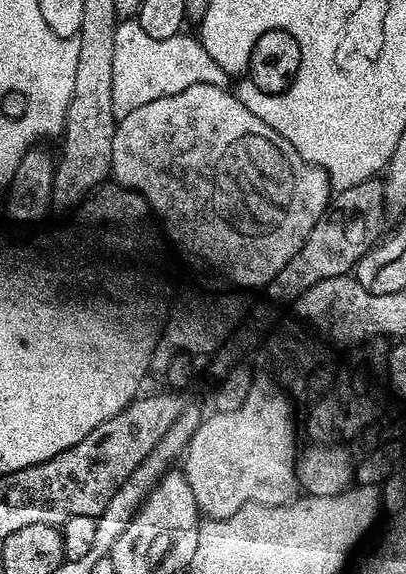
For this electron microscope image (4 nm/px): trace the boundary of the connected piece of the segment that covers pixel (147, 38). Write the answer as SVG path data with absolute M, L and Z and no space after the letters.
M121 20L117 23L115 40L115 64L113 65L113 105L126 111L139 108L156 98L178 94L188 86L199 82L224 83L226 71L221 70L203 48L200 37L193 38L188 32L175 36L156 38L143 30L136 20Z

